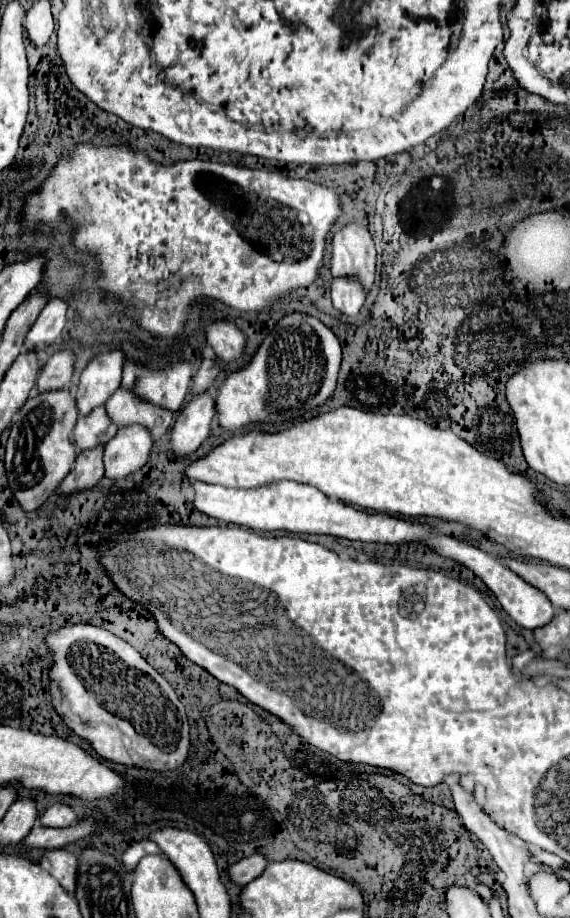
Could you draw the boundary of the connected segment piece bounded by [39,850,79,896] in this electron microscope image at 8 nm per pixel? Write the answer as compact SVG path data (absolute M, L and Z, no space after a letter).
M57 850L57 852L45 852L43 858L39 860L41 868L49 872L53 878L59 880L59 884L65 888L67 894L75 894L77 888L77 858L67 852L67 850Z

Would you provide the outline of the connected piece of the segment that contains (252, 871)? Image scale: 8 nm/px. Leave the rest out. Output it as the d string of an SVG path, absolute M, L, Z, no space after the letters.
M253 854L253 856L243 858L237 864L233 864L229 868L229 878L231 878L231 882L245 886L251 880L255 880L265 870L265 866L267 866L267 860L261 854Z

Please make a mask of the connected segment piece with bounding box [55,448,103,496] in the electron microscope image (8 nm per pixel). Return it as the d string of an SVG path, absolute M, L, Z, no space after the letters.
M103 448L81 452L77 456L75 468L61 482L55 494L69 496L69 494L91 490L93 486L97 486L103 480L103 460L101 458L103 458Z

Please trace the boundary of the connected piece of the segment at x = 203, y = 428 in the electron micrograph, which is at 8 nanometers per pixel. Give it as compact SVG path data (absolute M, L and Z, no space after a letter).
M209 392L191 400L177 416L171 430L171 450L175 456L189 456L209 436L209 426L215 416L215 402Z

